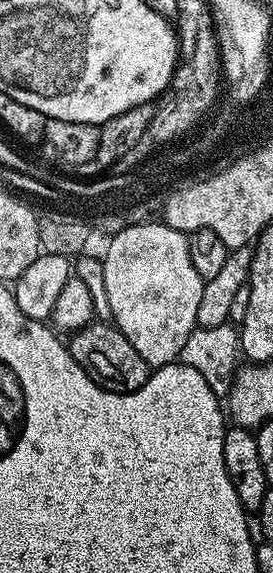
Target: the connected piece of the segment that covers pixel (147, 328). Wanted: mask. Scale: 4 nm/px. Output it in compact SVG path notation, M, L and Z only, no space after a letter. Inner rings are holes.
M143 220L138 224L127 226L123 231L112 237L107 242L107 255L102 255L101 258L104 266L105 293L113 312L112 323L123 333L125 340L129 340L129 344L133 344L133 348L137 348L137 352L141 355L141 360L145 360L147 365L152 368L172 365L180 357L185 340L189 339L190 334L197 327L197 304L201 304L204 280L201 276L197 276L197 268L193 268L193 260L189 260L189 244L187 240L188 235L184 231L175 230L172 226L166 225L159 220L156 220L156 222L145 222Z

